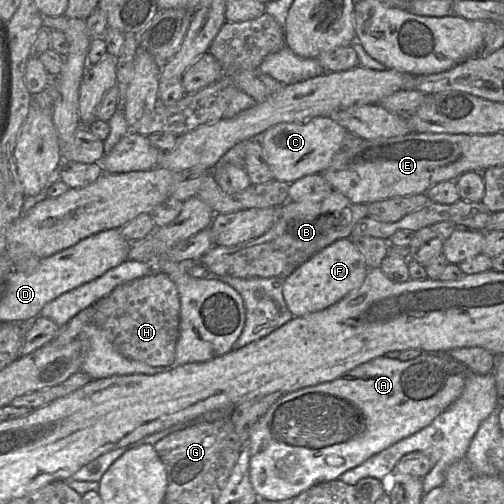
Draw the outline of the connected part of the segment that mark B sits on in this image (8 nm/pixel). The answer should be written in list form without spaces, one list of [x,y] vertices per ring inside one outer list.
[[[333,190],[331,196],[323,200],[311,200],[303,202],[288,201],[278,207],[279,217],[276,223],[265,234],[258,238],[235,246],[215,245],[205,253],[197,262],[205,266],[214,277],[236,278],[270,278],[280,277],[286,279],[298,267],[308,261],[316,253],[343,238],[350,238],[355,225],[368,217],[368,204],[354,204],[342,193]]]

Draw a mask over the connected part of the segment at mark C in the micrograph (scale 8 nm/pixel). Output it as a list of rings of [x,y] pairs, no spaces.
[[[320,116],[304,122],[279,123],[264,131],[258,140],[265,151],[266,160],[274,179],[292,184],[305,176],[322,174],[329,167],[334,156],[342,150],[342,143],[346,134],[346,129],[329,116]]]

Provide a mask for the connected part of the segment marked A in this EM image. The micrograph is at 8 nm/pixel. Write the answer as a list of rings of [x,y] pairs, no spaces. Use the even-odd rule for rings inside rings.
[[[422,354],[407,361],[379,356],[353,368],[335,380],[283,394],[255,423],[246,443],[250,450],[250,481],[259,500],[282,501],[294,499],[300,493],[316,484],[338,479],[344,472],[359,466],[373,455],[428,426],[439,414],[459,398],[465,385],[466,373],[466,366],[450,355],[440,357]]]

